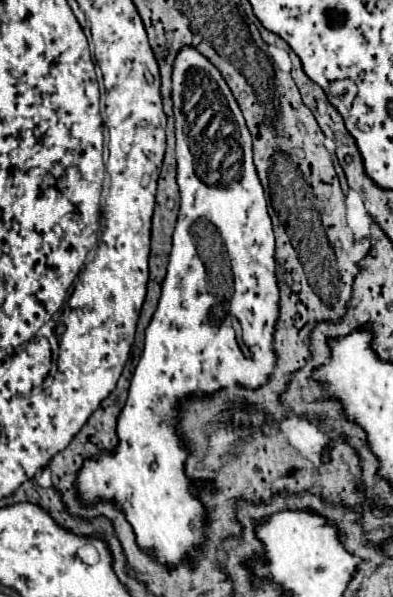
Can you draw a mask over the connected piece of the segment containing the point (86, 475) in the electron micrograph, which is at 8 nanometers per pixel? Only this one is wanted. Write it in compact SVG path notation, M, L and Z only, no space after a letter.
M183 46L173 66L173 112L181 206L173 232L167 276L157 310L145 330L145 346L131 378L127 402L117 418L119 442L111 452L101 452L95 458L83 460L75 478L75 488L83 506L111 502L123 512L135 532L137 546L149 552L155 562L169 568L191 568L205 540L195 520L201 520L207 508L191 494L189 486L209 494L217 490L211 488L211 480L189 480L185 474L189 446L183 434L179 434L177 404L185 400L185 396L203 398L231 386L257 390L269 382L277 366L273 336L279 320L279 284L275 272L275 236L263 186L251 158L251 134L221 74L207 58L189 46Z

